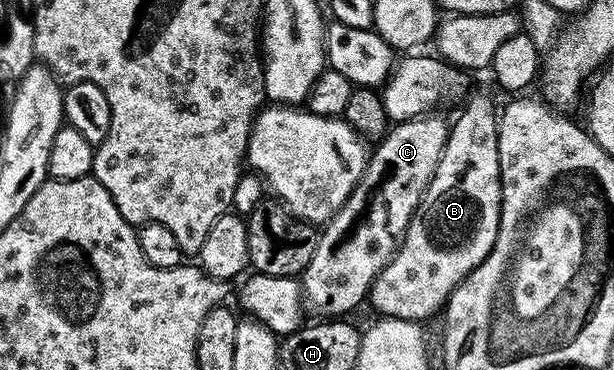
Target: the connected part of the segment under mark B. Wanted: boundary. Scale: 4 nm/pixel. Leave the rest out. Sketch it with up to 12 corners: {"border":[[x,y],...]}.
{"border":[[498,111],[451,122],[408,232],[372,284],[381,318],[427,322],[487,259]]}

